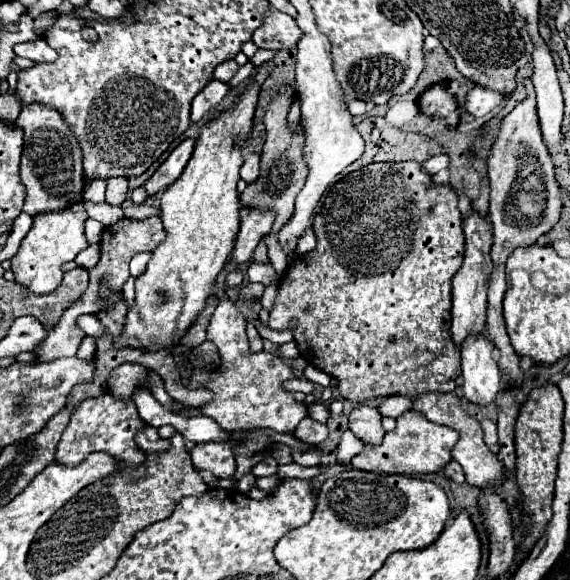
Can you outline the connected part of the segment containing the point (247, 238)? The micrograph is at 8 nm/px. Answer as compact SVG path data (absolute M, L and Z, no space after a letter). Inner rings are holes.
M250 211L250 215L244 215L240 219L240 229L236 233L230 261L236 263L238 267L246 263L252 257L260 239L270 231L272 221L274 221L272 211Z

